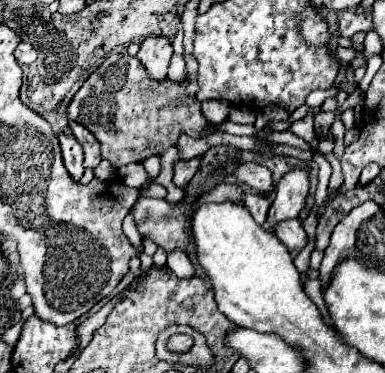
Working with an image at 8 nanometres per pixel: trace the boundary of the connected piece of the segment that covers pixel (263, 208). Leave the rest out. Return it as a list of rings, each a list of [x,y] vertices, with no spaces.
[[[244,195],[244,205],[248,207],[248,211],[252,213],[254,221],[258,225],[266,223],[266,215],[270,209],[270,199],[264,195]]]

